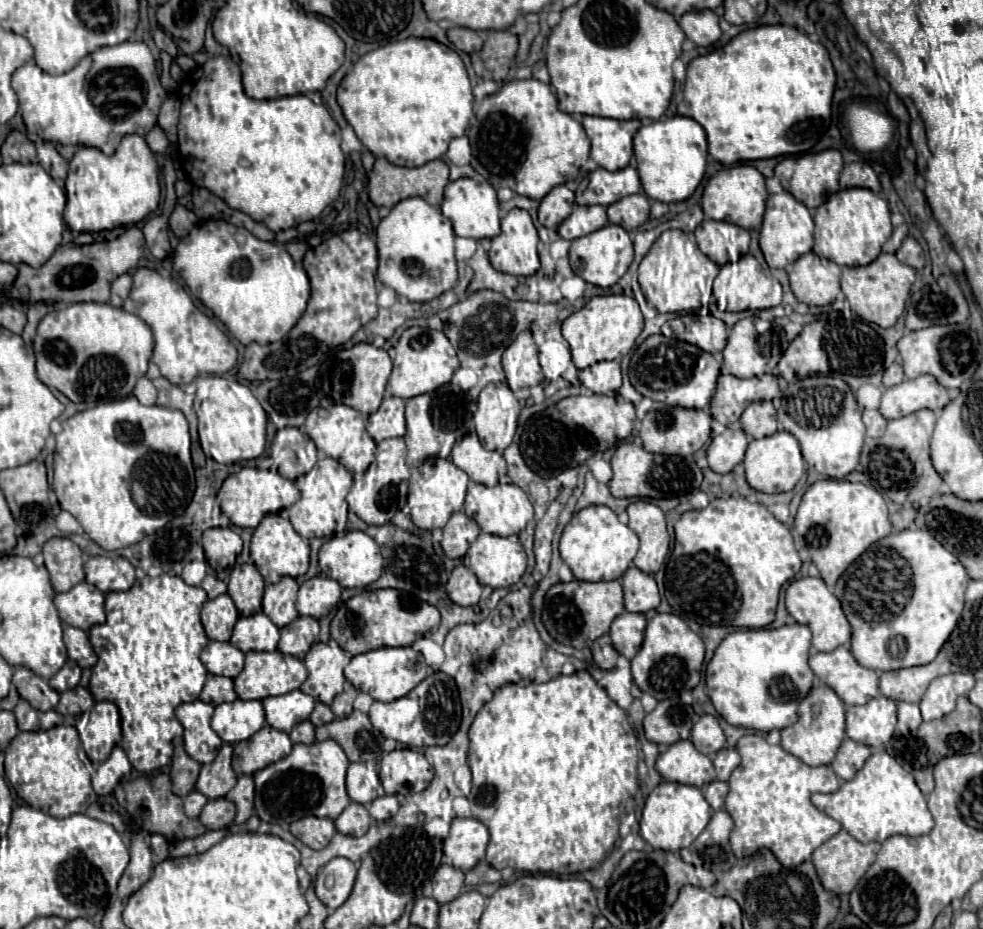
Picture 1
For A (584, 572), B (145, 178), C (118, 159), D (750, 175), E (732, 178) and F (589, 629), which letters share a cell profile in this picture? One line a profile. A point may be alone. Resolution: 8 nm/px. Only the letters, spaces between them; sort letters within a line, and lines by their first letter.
A
B C
D E
F

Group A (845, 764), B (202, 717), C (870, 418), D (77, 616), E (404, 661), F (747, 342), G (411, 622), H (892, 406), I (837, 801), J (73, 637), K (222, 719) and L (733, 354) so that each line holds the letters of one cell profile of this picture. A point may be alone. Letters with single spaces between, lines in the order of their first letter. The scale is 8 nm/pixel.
A
B
C
D
E
F L
G
H
I
J
K

